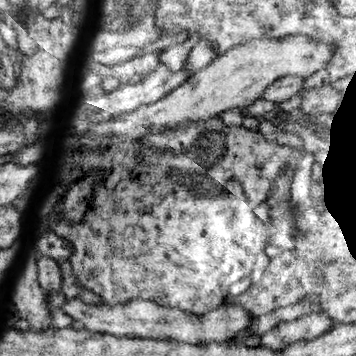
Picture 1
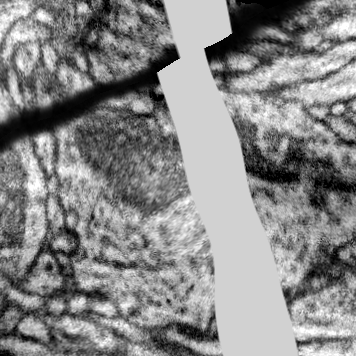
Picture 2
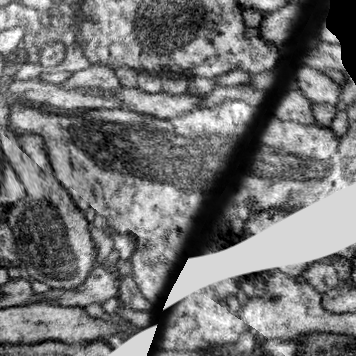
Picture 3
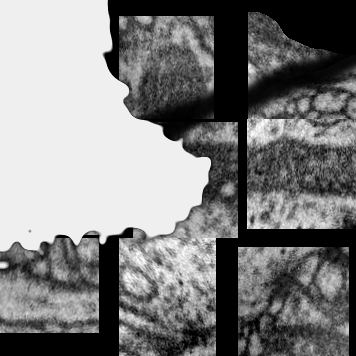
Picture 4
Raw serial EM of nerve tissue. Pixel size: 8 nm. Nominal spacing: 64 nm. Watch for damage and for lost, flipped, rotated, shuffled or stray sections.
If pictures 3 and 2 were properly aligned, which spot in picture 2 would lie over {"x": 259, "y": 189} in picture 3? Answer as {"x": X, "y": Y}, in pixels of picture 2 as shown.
{"x": 353, "y": 218}

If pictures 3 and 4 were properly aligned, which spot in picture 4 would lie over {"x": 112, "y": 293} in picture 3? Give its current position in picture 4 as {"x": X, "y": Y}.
{"x": 51, "y": 255}

